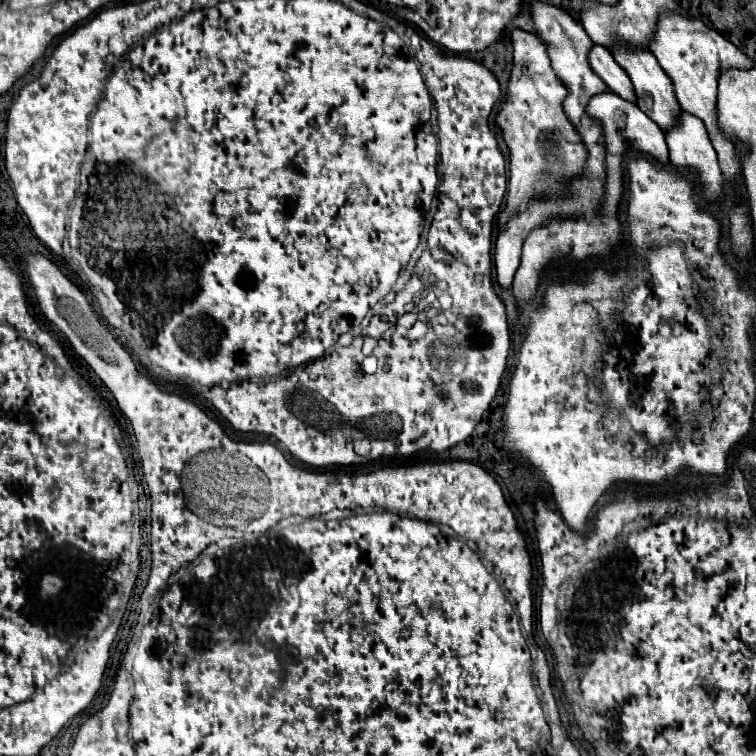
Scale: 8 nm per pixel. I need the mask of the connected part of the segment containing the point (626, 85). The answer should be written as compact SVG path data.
M594 44L592 50L588 52L588 64L594 70L594 74L600 76L608 84L610 90L614 90L616 94L620 94L626 100L636 102L634 88L630 84L628 74L616 64L616 60L612 58L608 48L602 48L600 44Z

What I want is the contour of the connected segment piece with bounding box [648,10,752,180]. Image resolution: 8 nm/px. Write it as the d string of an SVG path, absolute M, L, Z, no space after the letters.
M666 10L658 16L656 30L654 30L652 38L648 40L648 48L656 56L662 70L670 76L680 106L686 112L704 120L710 140L714 144L714 150L718 152L722 174L728 180L734 180L734 176L740 174L740 160L738 160L736 144L726 140L716 128L716 108L714 108L716 106L716 82L718 82L718 76L722 70L750 68L752 60L746 54L742 54L732 42L728 42L724 36L720 36L716 30L708 28L704 22L700 22L692 16L674 12L674 10Z

